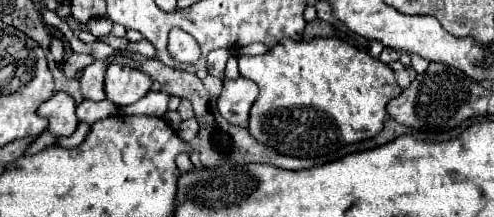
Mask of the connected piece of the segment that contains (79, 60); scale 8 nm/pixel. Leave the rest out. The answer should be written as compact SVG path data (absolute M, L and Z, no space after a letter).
M72 52L66 60L64 60L64 64L62 64L62 70L64 70L64 74L66 76L80 76L82 74L82 70L88 66L88 64L92 64L94 62L94 58L90 56L90 54L78 54L78 52Z

